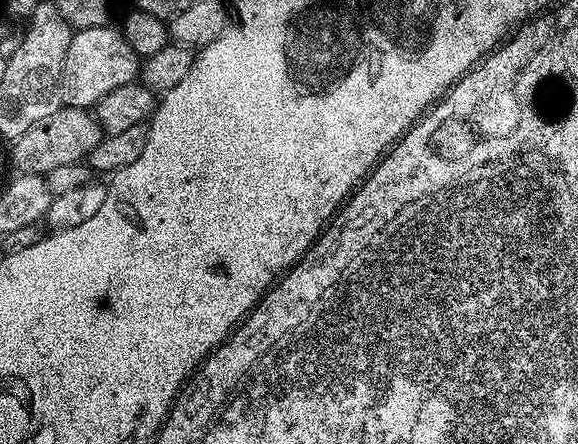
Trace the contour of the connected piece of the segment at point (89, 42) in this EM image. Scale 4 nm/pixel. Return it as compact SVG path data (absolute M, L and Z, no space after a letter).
M100 25L78 29L67 47L61 72L61 104L70 109L92 110L103 97L116 88L136 82L139 77L139 58L127 43L120 28Z

